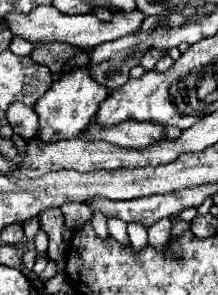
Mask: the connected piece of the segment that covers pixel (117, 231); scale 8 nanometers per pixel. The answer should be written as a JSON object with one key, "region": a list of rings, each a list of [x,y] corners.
{"region":[[[108,218],[108,230],[110,230],[110,236],[120,244],[120,246],[130,246],[130,240],[128,240],[128,234],[126,234],[126,224],[118,218]]]}

